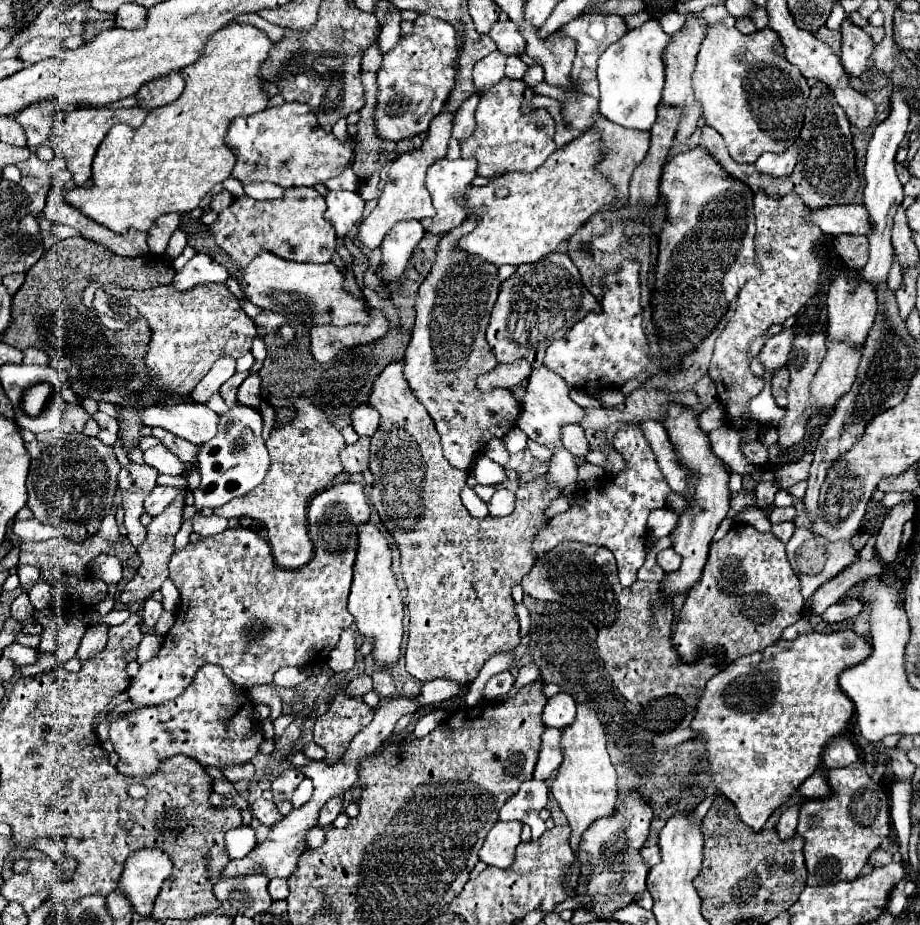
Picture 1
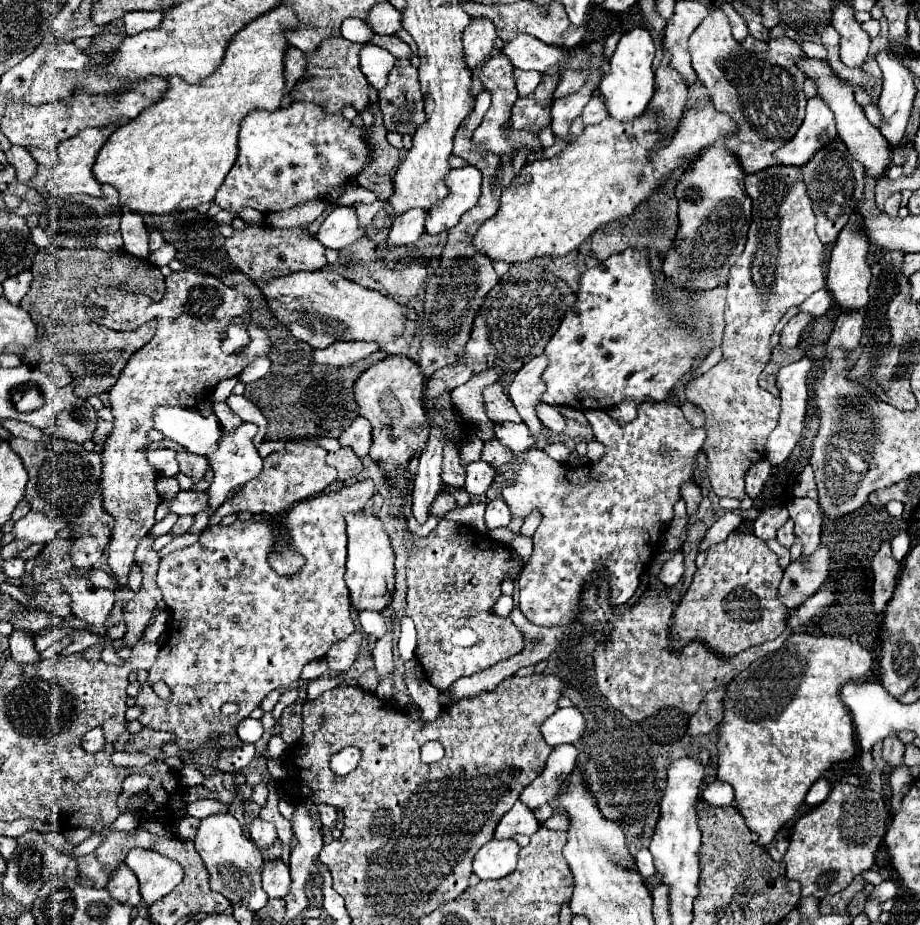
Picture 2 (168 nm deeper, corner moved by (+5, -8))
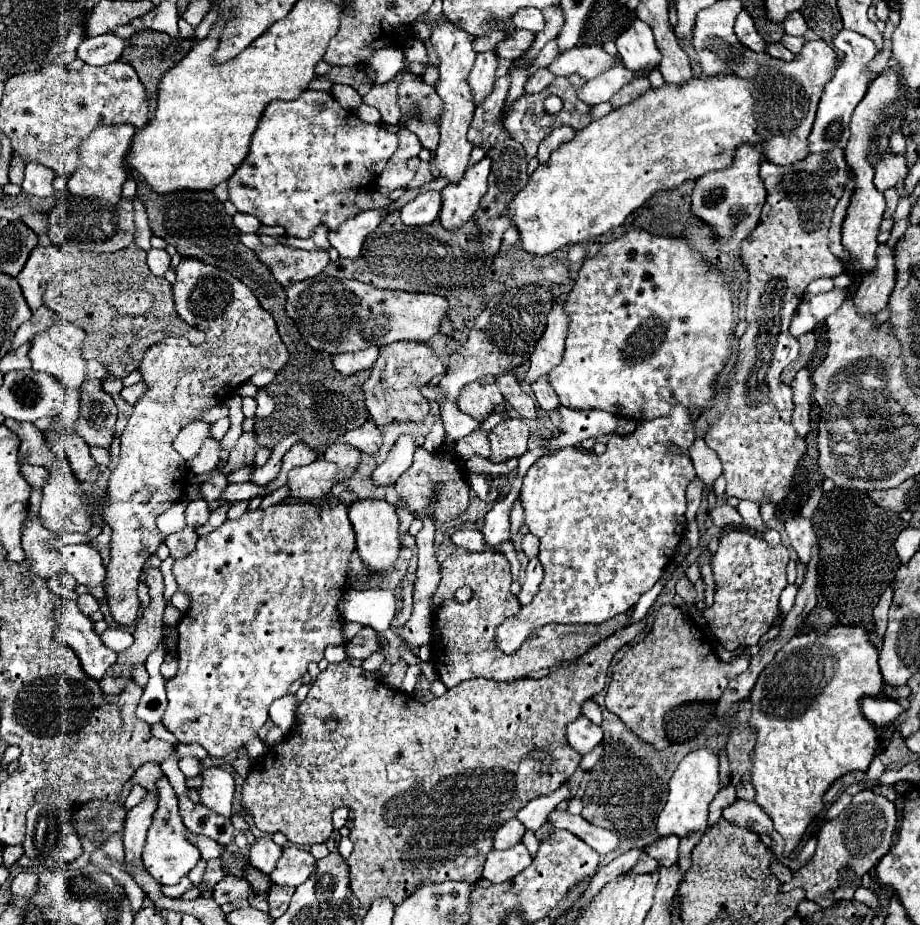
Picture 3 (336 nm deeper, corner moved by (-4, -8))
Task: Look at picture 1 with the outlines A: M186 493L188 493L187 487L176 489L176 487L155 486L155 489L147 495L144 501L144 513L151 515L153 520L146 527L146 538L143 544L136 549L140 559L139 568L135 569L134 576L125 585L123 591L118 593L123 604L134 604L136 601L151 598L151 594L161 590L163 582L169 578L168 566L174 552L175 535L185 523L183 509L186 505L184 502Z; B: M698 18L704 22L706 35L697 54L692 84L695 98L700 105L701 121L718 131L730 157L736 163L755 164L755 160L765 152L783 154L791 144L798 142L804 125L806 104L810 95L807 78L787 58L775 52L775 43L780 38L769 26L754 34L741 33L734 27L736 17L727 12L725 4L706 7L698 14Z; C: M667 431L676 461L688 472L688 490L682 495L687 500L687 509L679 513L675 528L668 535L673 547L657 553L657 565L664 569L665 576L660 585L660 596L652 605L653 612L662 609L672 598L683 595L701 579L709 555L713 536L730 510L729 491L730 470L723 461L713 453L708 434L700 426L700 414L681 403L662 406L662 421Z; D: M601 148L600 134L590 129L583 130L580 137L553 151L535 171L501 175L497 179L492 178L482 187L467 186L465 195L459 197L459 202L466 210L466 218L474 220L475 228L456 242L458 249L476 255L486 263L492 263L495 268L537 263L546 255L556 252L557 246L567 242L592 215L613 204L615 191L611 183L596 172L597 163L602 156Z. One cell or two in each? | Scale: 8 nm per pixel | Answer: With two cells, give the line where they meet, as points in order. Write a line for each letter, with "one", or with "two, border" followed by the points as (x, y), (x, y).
A: two, border (178, 489), (178, 492), (161, 512), (153, 517)
B: two, border (733, 27), (726, 27), (720, 22), (716, 22), (705, 31)
C: two, border (671, 548), (681, 557), (681, 562), (676, 570), (665, 574)
D: one

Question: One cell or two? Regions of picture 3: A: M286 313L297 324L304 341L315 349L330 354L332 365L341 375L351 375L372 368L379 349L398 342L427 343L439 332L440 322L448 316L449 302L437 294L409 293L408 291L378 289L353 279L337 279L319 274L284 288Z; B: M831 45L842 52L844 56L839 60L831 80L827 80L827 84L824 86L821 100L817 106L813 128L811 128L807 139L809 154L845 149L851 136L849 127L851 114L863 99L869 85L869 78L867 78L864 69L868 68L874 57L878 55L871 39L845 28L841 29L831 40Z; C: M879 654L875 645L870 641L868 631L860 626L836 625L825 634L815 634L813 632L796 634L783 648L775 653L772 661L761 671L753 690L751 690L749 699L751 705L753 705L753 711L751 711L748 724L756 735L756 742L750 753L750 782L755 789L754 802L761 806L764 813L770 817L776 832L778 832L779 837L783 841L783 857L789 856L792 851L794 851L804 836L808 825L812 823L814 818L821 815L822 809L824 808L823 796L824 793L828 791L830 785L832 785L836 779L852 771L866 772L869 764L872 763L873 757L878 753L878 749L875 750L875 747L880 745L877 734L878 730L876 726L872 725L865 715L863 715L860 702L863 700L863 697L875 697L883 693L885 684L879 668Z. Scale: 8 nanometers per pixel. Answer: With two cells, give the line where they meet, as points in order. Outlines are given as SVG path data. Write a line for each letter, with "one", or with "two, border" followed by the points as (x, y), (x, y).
A: two, border (379, 348), (374, 344), (370, 344), (365, 348), (355, 351), (338, 352), (331, 357)
B: one
C: one

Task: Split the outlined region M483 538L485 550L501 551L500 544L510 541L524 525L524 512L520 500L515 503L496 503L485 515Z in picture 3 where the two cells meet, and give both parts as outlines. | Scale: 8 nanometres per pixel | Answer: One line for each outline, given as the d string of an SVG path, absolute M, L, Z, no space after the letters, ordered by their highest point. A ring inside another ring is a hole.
M517 500L514 505L514 510L512 510L510 516L510 529L511 535L518 533L520 527L524 525L524 512L523 506L520 500Z
M496 503L485 515L483 538L486 543L485 550L501 551L500 544L510 541L510 516L515 503Z

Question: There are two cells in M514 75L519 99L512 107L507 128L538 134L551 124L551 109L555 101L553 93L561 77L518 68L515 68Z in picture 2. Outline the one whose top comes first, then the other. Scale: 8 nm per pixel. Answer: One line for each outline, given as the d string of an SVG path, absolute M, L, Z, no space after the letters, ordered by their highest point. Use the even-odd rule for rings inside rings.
M515 68L514 75L519 97L526 97L534 93L543 78L543 75L538 71L518 68Z
M543 75L539 87L526 97L519 97L511 110L511 119L507 128L517 131L533 131L537 133L551 124L553 93L556 90L560 75Z

